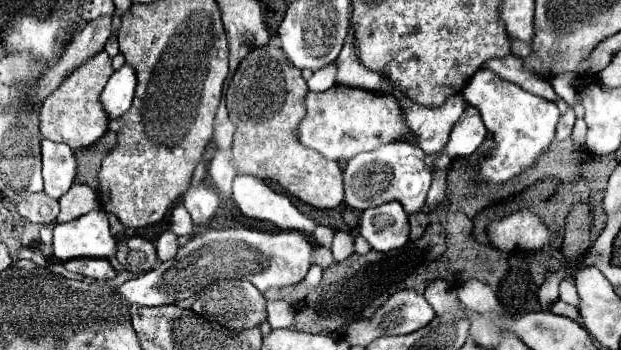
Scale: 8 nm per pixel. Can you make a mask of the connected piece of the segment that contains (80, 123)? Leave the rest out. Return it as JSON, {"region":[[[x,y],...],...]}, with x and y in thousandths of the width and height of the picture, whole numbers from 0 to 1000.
{"region":[[[164,143],[151,166],[145,166],[138,183],[122,194],[93,257],[87,257],[64,309],[64,383],[68,394],[77,394],[84,406],[103,406],[113,423],[138,423],[151,411],[167,377],[174,354],[174,331],[164,320],[164,303],[158,291],[158,274],[164,251],[171,246],[177,211],[184,206],[177,189],[174,154]]]}

